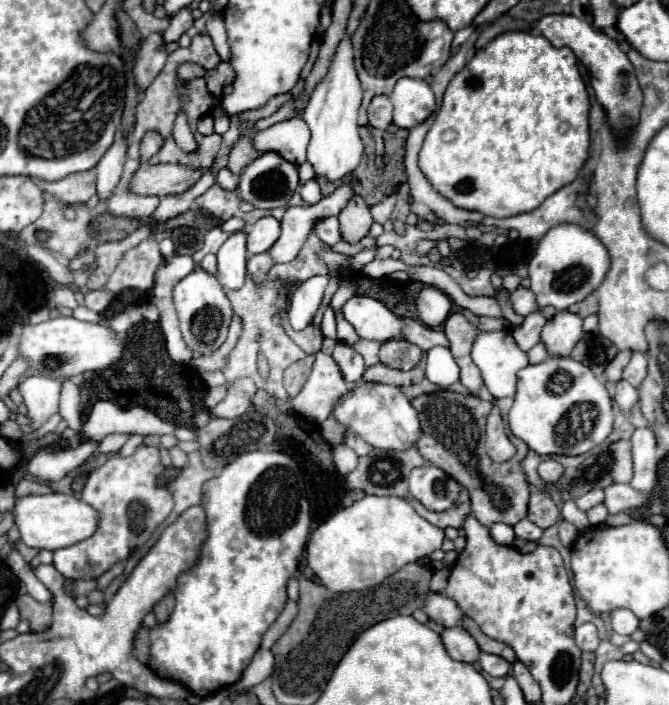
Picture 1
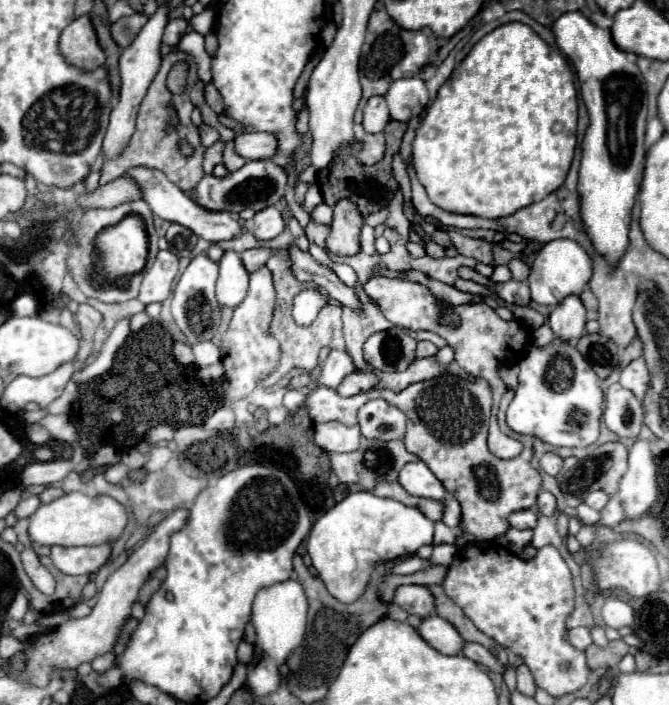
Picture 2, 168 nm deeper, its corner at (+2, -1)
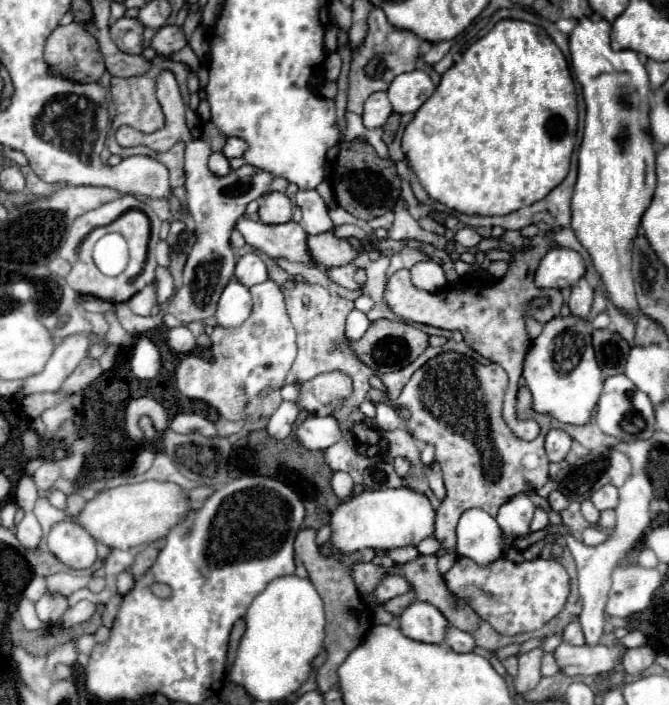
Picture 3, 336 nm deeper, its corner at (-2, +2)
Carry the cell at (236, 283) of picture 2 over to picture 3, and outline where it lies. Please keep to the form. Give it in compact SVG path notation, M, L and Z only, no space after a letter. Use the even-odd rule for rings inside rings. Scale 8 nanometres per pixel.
M232 279L224 289L218 309L216 309L216 327L220 329L238 329L252 311L252 297L250 289Z

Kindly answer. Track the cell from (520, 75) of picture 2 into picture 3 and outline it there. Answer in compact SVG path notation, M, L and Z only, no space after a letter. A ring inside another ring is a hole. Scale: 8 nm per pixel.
M502 19L494 25L494 29L488 35L484 35L482 39L478 39L464 51L460 63L454 63L442 75L434 95L414 113L414 119L406 125L402 133L402 151L406 155L408 167L416 173L420 185L434 201L440 201L442 205L464 215L508 215L516 209L528 207L544 199L556 185L564 181L570 169L570 155L576 141L576 123L578 123L576 89L574 89L574 81L572 81L572 75L570 75L570 69L562 51L556 47L556 43L548 37L548 33L542 27L526 23L526 21L518 21L518 19Z

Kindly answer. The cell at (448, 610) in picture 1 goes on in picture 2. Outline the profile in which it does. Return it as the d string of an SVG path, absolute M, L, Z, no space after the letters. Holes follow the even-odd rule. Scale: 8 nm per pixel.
M400 586L394 594L394 602L408 614L420 618L436 614L436 598L426 586Z

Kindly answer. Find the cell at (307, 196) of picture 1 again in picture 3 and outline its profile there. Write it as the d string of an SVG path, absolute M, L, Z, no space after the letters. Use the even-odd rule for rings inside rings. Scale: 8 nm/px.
M310 189L310 191L298 191L296 193L296 205L302 207L302 220L300 225L306 233L310 235L318 235L334 229L332 219L328 214L328 207L322 201L322 197Z

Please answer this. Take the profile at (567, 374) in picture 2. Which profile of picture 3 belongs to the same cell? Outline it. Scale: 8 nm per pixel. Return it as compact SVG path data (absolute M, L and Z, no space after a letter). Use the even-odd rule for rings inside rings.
M568 315L548 321L542 333L532 341L524 359L524 379L534 395L532 409L536 413L548 413L562 423L586 423L600 399L606 379L594 357L592 335L586 327L586 319Z

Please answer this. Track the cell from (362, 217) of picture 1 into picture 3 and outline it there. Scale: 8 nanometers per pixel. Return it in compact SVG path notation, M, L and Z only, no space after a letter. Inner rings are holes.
M332 231L320 235L308 235L306 241L308 241L308 253L312 253L312 261L316 261L314 267L322 271L342 267L358 255L358 251L346 239L334 237Z

